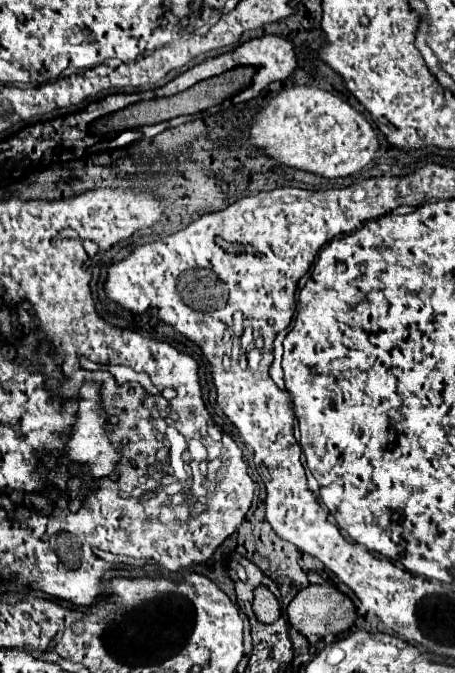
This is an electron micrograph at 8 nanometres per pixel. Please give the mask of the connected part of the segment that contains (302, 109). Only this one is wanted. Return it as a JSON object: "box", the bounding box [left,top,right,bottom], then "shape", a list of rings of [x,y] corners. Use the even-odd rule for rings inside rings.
{"box":[250,87,378,177],"shape":[[[292,87],[272,97],[272,101],[256,115],[256,123],[250,129],[250,137],[252,137],[252,145],[264,149],[264,153],[274,157],[280,165],[304,169],[324,177],[346,177],[356,173],[358,169],[366,167],[372,161],[378,149],[376,131],[364,119],[364,115],[352,109],[340,97],[334,97],[332,93],[316,87]]]}

